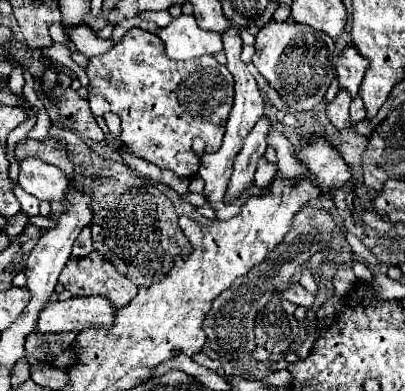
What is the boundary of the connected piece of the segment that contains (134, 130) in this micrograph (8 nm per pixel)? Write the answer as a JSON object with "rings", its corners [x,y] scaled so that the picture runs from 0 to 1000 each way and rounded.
{"rings":[[[321,72],[306,97],[281,113],[262,138],[222,148],[212,189],[222,199],[217,261],[227,292],[252,297],[262,286],[281,286],[301,307],[301,338],[291,348],[296,363],[286,363],[281,353],[262,353],[262,368],[277,384],[311,379],[311,389],[365,409],[395,430],[415,430],[444,455],[474,455],[494,425],[494,404],[474,389],[474,358],[484,348],[499,353],[509,363],[509,389],[533,389],[548,373],[558,302],[578,256],[578,205],[563,174],[533,159],[528,143],[489,148],[489,169],[479,153],[425,153],[410,138],[405,107],[385,87],[351,72]]]}

